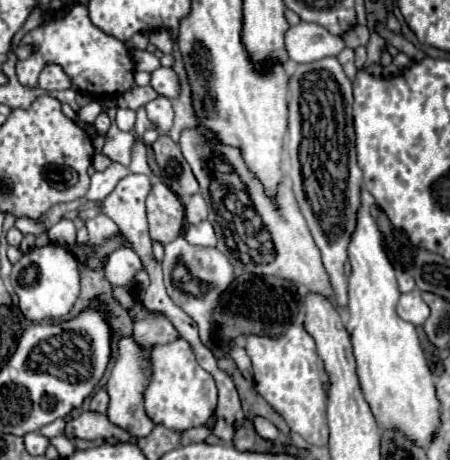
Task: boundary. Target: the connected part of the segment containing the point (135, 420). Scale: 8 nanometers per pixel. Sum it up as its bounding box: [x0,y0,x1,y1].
[107,338,153,438]

